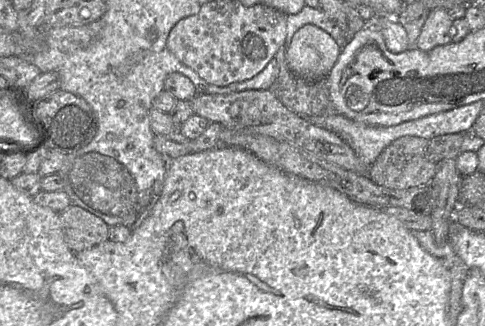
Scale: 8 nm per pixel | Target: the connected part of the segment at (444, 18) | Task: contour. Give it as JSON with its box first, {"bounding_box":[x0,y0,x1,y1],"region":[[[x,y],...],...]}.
{"bounding_box":[415,8,453,51],"region":[[[444,8],[431,10],[421,29],[415,47],[428,51],[436,46],[445,45],[452,42],[453,21],[448,16],[448,11]]]}

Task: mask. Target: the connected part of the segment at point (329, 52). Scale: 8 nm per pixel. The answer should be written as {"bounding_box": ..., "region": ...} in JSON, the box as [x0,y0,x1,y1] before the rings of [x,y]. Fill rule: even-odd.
{"bounding_box":[285,24,341,81],"region":[[[305,24],[292,37],[285,56],[292,75],[317,81],[329,74],[340,53],[341,47],[327,32]]]}

